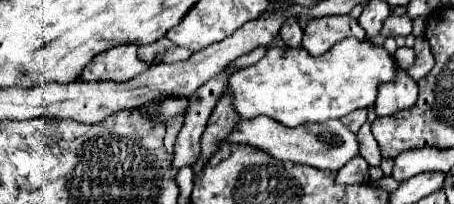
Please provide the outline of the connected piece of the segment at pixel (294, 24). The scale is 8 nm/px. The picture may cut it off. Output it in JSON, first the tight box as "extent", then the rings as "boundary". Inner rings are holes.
{"extent":[280,17,302,47],"boundary":[[[288,17],[282,23],[280,37],[284,39],[284,43],[288,47],[300,47],[300,43],[302,43],[302,27],[298,25],[298,17]]]}

